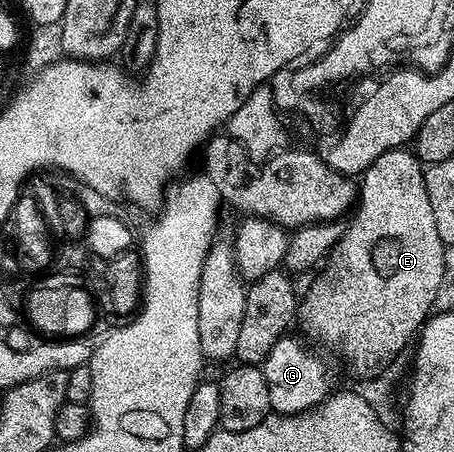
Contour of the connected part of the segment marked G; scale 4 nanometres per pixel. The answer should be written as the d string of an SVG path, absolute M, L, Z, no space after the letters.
M284 335L280 341L273 343L273 351L264 359L261 366L265 375L265 383L269 383L269 403L271 413L305 413L314 409L332 392L331 369L323 357L314 353L298 336Z

